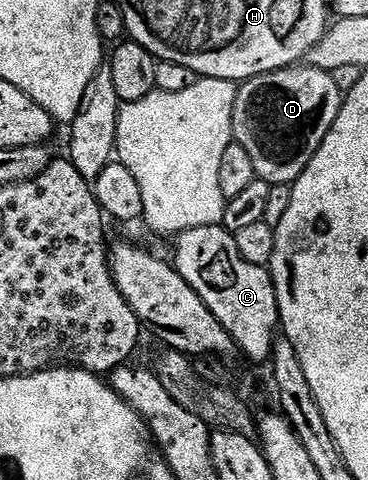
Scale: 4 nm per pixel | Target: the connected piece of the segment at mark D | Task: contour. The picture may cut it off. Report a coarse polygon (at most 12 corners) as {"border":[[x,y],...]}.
{"border":[[321,67],[240,84],[233,138],[257,178],[289,185],[343,90]]}

